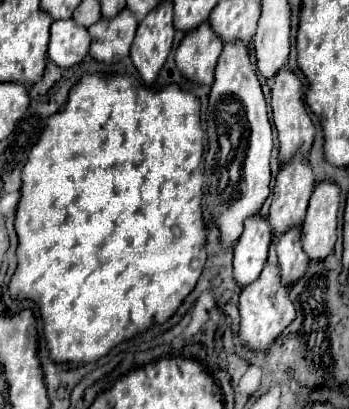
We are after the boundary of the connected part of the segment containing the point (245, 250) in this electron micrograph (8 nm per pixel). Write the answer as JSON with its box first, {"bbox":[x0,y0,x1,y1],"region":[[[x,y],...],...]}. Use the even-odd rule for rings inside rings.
{"bbox":[233,216,271,288],"region":[[[253,216],[245,220],[245,230],[237,240],[233,252],[233,280],[237,286],[245,288],[255,282],[267,262],[267,252],[271,244],[271,226],[265,218]]]}

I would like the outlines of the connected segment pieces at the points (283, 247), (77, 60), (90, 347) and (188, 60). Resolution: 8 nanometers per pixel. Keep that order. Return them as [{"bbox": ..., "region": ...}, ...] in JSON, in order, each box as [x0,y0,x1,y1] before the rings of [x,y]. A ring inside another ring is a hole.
[{"bbox":[277,228,309,286],"region":[[[291,228],[277,240],[277,256],[279,256],[279,270],[281,280],[287,286],[293,286],[305,274],[309,266],[309,258],[301,248],[299,228]]]},{"bbox":[49,20,91,68],"region":[[[55,20],[51,26],[49,58],[61,68],[71,68],[83,62],[89,44],[91,38],[87,28],[73,24],[73,20]]]},{"bbox":[9,74,205,364],"region":[[[89,74],[89,76],[83,76],[81,82],[71,90],[69,94],[69,100],[63,108],[63,112],[57,112],[53,114],[49,120],[47,120],[47,128],[43,130],[39,142],[31,148],[29,152],[29,158],[27,158],[27,164],[23,168],[23,186],[21,186],[21,200],[19,200],[19,206],[17,206],[17,218],[15,218],[15,230],[17,230],[17,236],[19,236],[19,248],[17,248],[17,270],[11,278],[11,284],[9,284],[9,292],[11,292],[11,298],[13,300],[33,300],[39,310],[41,310],[41,316],[43,316],[43,330],[45,330],[45,340],[47,340],[47,348],[49,348],[49,356],[53,362],[57,364],[89,364],[89,362],[95,362],[99,358],[103,358],[105,354],[109,354],[109,350],[117,344],[121,344],[123,340],[131,340],[133,336],[145,332],[145,328],[153,326],[155,324],[163,324],[167,322],[175,312],[177,308],[181,306],[181,302],[185,300],[185,296],[195,288],[197,284],[197,278],[203,270],[203,264],[205,264],[205,224],[203,224],[203,218],[201,218],[201,200],[203,200],[203,192],[201,192],[201,186],[203,186],[203,174],[201,174],[201,156],[203,156],[203,130],[201,130],[201,120],[199,120],[199,100],[191,94],[191,92],[183,92],[179,86],[171,84],[159,92],[153,92],[153,88],[141,84],[141,80],[133,78],[133,76],[111,76],[111,78],[105,78],[101,74]]]},{"bbox":[175,22,221,86],"region":[[[209,22],[201,24],[191,36],[185,36],[175,52],[177,70],[191,82],[211,86],[215,80],[215,66],[221,54],[221,40],[213,34]]]}]

